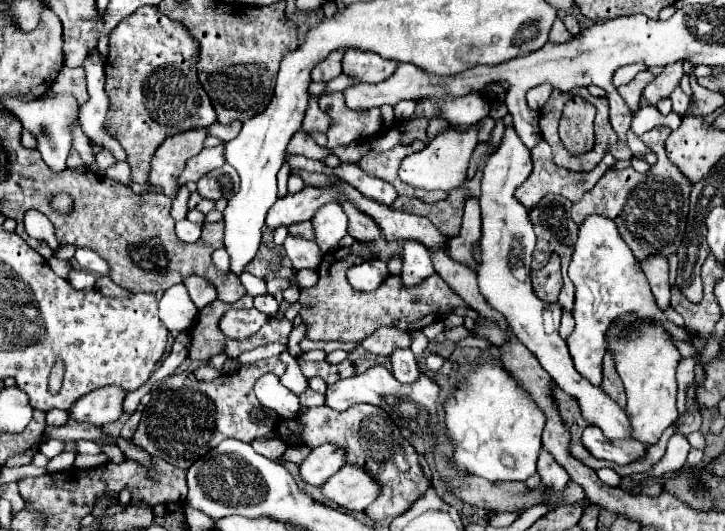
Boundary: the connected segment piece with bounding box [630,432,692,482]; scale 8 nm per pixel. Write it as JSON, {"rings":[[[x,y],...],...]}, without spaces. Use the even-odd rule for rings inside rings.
{"rings":[[[674,434],[670,440],[668,440],[668,448],[666,448],[666,454],[662,456],[662,460],[652,468],[652,470],[644,471],[641,473],[632,473],[630,478],[639,482],[646,478],[646,476],[661,477],[666,472],[672,472],[672,470],[678,470],[680,466],[686,464],[686,456],[688,456],[688,450],[690,450],[690,442],[684,434]]]}

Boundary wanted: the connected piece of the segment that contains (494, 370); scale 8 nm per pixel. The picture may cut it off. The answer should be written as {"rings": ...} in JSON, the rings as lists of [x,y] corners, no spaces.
{"rings":[[[484,364],[466,374],[466,380],[456,386],[456,394],[446,404],[446,428],[456,450],[452,456],[456,470],[468,470],[474,476],[486,478],[490,482],[500,480],[528,480],[536,472],[538,450],[542,448],[540,434],[544,428],[544,414],[530,400],[528,394],[512,380],[508,372],[494,364]]]}

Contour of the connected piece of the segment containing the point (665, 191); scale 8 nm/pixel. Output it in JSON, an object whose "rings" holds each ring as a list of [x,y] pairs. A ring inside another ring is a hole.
{"rings":[[[658,126],[640,136],[640,140],[646,146],[654,148],[654,154],[658,156],[658,162],[646,174],[640,174],[632,168],[608,172],[592,190],[584,194],[580,202],[572,206],[572,220],[576,224],[580,224],[590,214],[602,214],[606,218],[612,218],[618,226],[622,240],[628,244],[636,260],[644,260],[646,256],[658,252],[670,256],[678,250],[686,230],[692,182],[688,182],[688,178],[684,178],[684,174],[666,156],[664,142],[670,132],[672,130],[668,126]]]}

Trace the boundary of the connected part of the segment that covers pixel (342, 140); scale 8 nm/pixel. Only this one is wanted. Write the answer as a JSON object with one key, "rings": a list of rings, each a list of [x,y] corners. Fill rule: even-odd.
{"rings":[[[332,92],[320,98],[320,108],[332,116],[332,126],[328,128],[328,150],[344,146],[356,140],[374,138],[384,130],[380,110],[348,110],[341,92]]]}

